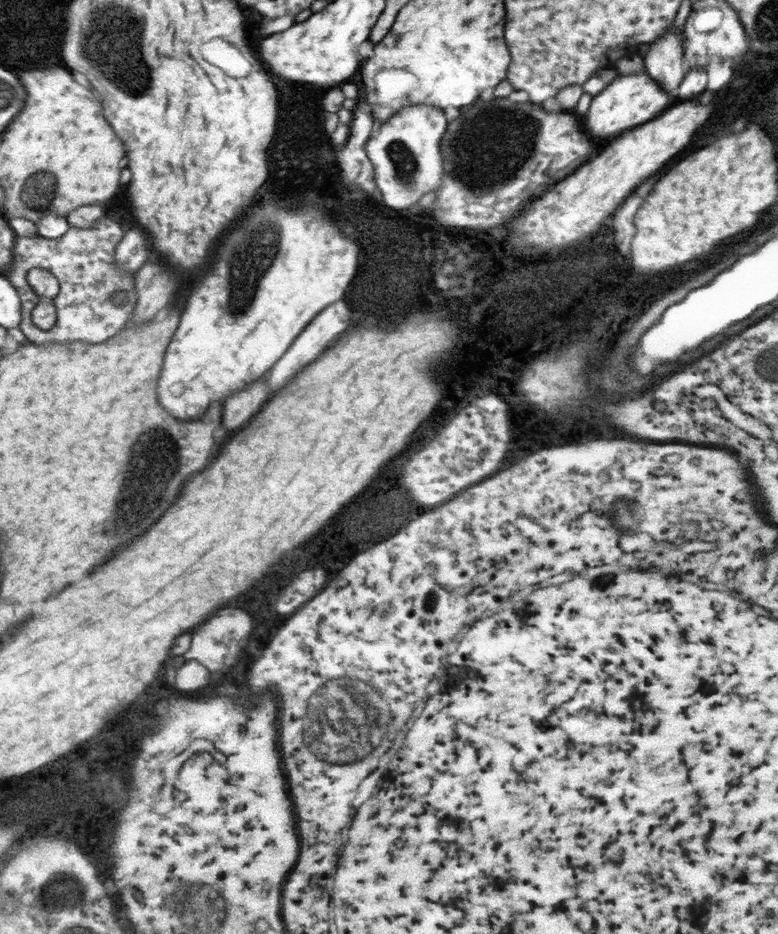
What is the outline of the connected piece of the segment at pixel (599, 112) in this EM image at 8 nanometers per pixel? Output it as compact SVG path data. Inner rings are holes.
M647 72L620 74L600 94L592 97L590 107L584 115L586 126L588 126L590 134L594 134L594 138L600 138L600 140L616 138L624 130L632 130L636 126L642 126L660 113L664 113L674 100L675 95L666 91Z

